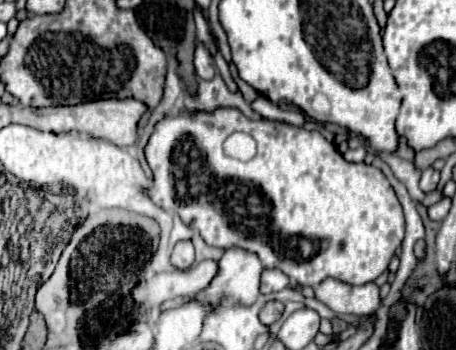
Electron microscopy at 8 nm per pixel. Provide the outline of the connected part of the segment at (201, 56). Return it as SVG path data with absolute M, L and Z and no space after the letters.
M198 45L198 47L196 47L194 69L196 69L196 75L198 75L200 79L212 79L214 73L216 73L216 67L214 67L212 55L208 53L208 49L206 49L204 45Z

